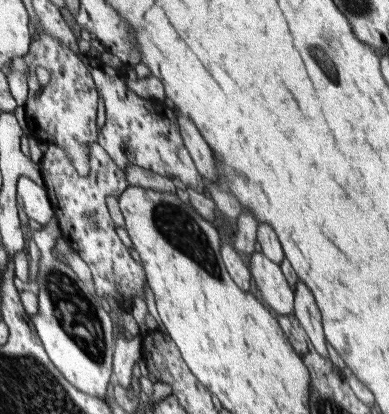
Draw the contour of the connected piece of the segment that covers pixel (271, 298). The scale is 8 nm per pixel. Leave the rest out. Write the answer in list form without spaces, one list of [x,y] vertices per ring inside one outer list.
[[[253,252],[249,256],[247,272],[249,272],[249,278],[253,280],[255,288],[261,294],[259,302],[265,304],[267,308],[271,308],[271,312],[275,312],[277,316],[291,318],[295,294],[289,288],[289,284],[285,282],[281,268],[277,264],[269,262],[263,254]]]

